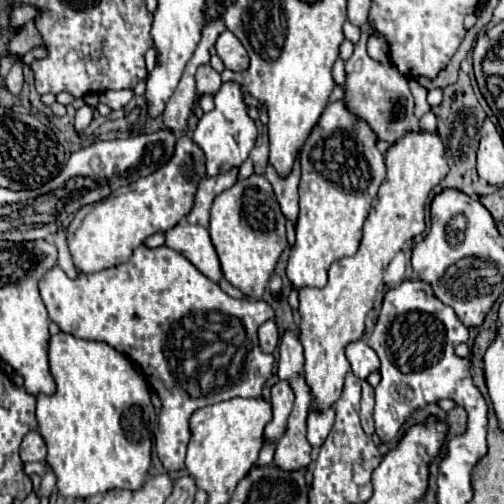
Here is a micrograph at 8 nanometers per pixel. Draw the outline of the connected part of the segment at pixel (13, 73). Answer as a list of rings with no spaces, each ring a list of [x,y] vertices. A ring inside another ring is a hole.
[[[22,56],[16,58],[16,62],[12,64],[12,70],[8,72],[6,76],[6,86],[8,86],[8,92],[18,96],[18,92],[22,90],[22,82],[24,82],[24,76],[22,76],[22,68],[24,68],[24,60]]]

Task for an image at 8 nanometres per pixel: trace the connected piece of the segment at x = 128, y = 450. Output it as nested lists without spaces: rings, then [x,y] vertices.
[[[58,332],[50,338],[50,372],[58,386],[54,396],[40,394],[36,418],[40,434],[46,442],[46,464],[56,474],[56,488],[66,498],[90,498],[112,488],[140,490],[150,468],[152,432],[156,412],[144,378],[134,370],[132,362],[104,342],[90,342]]]

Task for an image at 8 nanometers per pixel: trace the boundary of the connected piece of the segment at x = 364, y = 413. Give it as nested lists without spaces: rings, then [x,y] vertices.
[[[362,380],[362,402],[360,402],[360,422],[368,436],[374,434],[374,420],[372,420],[372,408],[374,408],[374,388]]]

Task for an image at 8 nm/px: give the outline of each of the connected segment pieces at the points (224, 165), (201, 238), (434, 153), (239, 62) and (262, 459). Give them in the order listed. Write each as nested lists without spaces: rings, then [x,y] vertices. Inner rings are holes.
[[[228,82],[222,84],[222,88],[214,96],[216,108],[208,114],[204,114],[192,134],[192,140],[202,148],[206,156],[206,176],[218,176],[232,168],[238,168],[250,154],[256,142],[256,126],[246,114],[244,96],[238,84]]]
[[[180,222],[172,230],[166,232],[164,246],[180,252],[184,258],[188,258],[206,278],[220,282],[222,270],[220,260],[216,256],[216,250],[212,246],[210,234],[204,226]]]
[[[408,132],[386,152],[386,168],[386,178],[376,200],[372,200],[372,210],[364,222],[358,252],[350,258],[340,258],[330,266],[330,278],[324,288],[298,290],[298,338],[304,348],[304,376],[316,410],[326,410],[340,398],[344,376],[350,370],[344,348],[364,334],[366,314],[372,310],[378,292],[384,288],[382,274],[388,262],[402,250],[406,240],[424,232],[426,198],[448,174],[442,140],[436,132]]]
[[[224,30],[220,34],[220,38],[216,40],[216,52],[218,52],[220,60],[224,62],[224,66],[228,70],[232,70],[232,72],[246,70],[246,66],[248,66],[248,52],[244,50],[240,40],[230,30]]]
[[[266,441],[254,465],[258,467],[270,465],[273,462],[275,449],[275,443]]]

